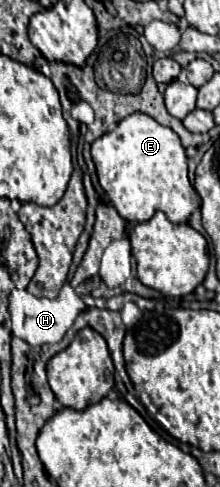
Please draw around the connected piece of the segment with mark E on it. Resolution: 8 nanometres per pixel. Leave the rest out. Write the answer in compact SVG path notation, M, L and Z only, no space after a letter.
M132 113L114 131L96 139L92 143L92 161L100 187L128 223L144 223L156 211L164 211L172 223L186 223L192 211L200 207L200 197L188 181L186 153L178 135L150 115Z

